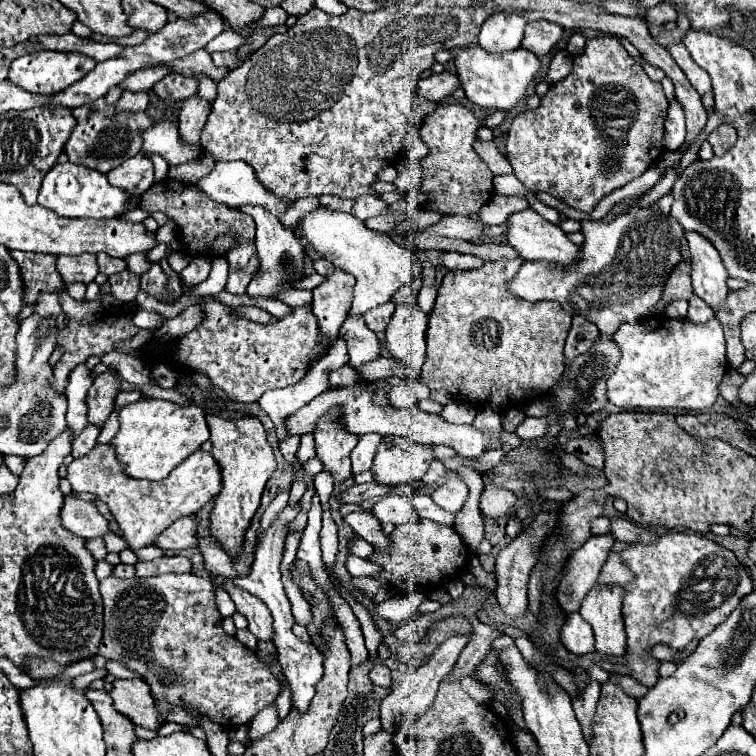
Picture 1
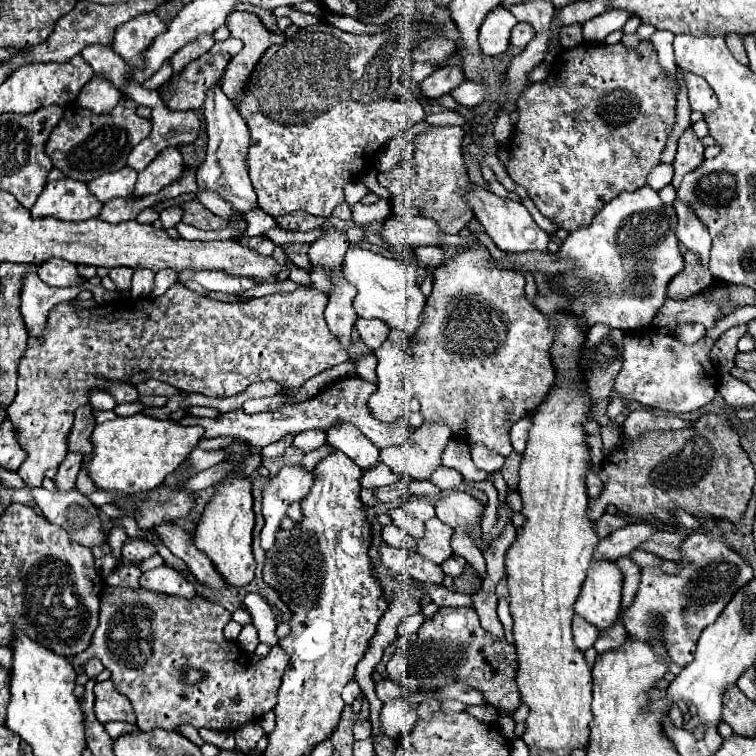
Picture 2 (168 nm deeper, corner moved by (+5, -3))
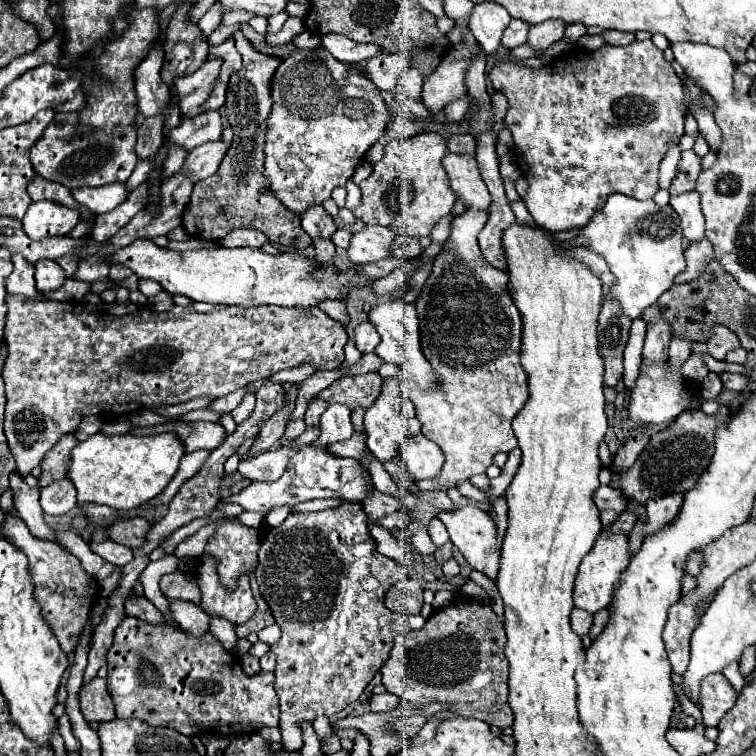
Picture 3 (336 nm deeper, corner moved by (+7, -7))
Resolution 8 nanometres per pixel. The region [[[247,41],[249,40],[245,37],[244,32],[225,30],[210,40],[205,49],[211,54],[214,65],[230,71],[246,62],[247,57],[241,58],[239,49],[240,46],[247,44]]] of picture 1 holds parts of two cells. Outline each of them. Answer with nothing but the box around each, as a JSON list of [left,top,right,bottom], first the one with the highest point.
[[205,30,249,54],[211,49,247,71]]

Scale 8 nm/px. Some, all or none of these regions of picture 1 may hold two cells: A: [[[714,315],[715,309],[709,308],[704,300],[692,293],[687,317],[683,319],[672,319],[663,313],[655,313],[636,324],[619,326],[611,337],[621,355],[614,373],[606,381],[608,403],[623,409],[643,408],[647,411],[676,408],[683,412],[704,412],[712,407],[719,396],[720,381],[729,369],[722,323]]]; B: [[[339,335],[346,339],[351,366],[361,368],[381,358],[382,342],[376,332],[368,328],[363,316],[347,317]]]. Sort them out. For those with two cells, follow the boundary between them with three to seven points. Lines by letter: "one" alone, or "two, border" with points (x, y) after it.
A: two, border (714, 316), (700, 323), (687, 317)
B: one

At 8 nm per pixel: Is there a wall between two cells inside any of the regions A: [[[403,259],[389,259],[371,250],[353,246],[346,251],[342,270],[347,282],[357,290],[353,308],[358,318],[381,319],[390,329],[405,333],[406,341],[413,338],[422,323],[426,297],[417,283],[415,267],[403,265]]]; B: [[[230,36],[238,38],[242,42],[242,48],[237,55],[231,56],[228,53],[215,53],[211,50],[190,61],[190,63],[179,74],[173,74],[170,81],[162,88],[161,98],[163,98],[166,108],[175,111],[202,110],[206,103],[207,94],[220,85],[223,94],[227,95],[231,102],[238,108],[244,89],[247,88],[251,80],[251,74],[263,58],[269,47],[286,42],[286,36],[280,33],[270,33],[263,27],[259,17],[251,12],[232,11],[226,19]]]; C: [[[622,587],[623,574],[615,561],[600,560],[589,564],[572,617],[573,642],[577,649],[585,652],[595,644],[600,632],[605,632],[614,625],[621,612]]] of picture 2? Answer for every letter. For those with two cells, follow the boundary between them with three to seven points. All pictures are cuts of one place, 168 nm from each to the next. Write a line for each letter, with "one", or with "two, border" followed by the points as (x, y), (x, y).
A: one
B: two, border (232, 56), (226, 64), (219, 84)
C: two, border (575, 614), (580, 614), (600, 631)

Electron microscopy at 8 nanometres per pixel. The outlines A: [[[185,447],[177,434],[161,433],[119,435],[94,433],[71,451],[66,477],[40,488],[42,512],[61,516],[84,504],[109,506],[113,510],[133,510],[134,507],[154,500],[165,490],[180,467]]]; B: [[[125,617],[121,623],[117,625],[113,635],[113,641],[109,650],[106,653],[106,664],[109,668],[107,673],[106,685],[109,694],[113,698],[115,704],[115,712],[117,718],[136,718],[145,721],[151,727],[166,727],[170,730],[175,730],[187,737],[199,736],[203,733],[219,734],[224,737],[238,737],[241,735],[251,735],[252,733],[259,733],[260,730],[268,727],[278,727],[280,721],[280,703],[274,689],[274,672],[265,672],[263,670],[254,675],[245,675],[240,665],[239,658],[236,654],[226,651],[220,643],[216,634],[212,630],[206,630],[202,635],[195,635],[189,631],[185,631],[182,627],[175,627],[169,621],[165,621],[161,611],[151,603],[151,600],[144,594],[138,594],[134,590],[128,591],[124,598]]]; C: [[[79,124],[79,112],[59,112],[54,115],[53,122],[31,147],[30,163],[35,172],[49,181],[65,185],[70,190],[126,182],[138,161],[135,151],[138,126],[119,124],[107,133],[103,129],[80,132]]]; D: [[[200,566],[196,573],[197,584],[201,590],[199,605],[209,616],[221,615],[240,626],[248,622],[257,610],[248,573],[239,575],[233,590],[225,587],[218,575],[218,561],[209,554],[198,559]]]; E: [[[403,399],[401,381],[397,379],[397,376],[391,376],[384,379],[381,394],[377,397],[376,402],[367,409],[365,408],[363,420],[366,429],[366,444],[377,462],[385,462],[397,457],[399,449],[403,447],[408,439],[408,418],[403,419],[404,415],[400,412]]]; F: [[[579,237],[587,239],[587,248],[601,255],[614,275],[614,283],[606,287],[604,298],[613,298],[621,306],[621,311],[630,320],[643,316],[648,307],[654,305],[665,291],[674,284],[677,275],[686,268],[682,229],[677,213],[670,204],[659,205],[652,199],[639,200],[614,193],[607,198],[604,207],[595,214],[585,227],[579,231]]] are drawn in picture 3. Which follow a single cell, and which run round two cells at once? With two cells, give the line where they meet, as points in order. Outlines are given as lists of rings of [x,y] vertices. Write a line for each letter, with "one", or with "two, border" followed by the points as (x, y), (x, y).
A: two, border (65, 477), (72, 483), (76, 491), (78, 504)
B: two, border (126, 614), (137, 616), (153, 623), (161, 622), (163, 619)
C: one
D: one
E: one
F: one

